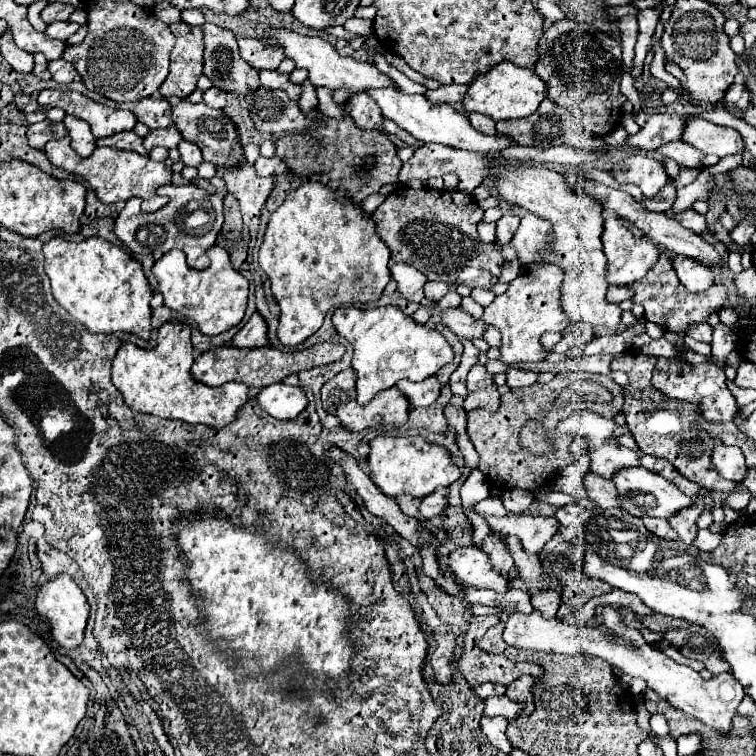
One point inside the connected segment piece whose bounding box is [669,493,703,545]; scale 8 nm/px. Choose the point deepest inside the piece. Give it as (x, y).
(685, 523)

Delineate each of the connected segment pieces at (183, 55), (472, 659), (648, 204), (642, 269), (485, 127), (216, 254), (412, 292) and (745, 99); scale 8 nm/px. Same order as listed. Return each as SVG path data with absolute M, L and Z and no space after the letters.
M183 21L169 25L169 29L175 35L175 47L171 49L171 71L159 93L165 99L187 99L203 73L203 31Z
M497 615L487 617L473 617L465 635L465 655L457 663L463 677L469 681L469 685L481 685L481 683L503 683L509 685L515 681L515 677L521 675L533 675L539 677L543 673L543 667L537 663L517 663L509 661L503 655L489 655L479 649L479 637L489 627L497 625Z
M667 183L667 187L663 187L659 195L655 195L655 197L651 197L651 199L643 197L641 205L643 205L643 209L649 209L649 211L659 211L659 213L663 213L663 211L671 209L673 201L675 201L675 187L673 187L673 183Z
M615 217L605 221L605 231L601 239L603 251L609 259L609 283L627 285L639 281L661 255L661 249L651 239L633 237L633 233Z
M469 113L467 121L481 133L497 133L495 131L495 123L489 117L483 117L481 113Z
M219 245L211 247L209 269L191 269L185 261L185 253L173 249L153 265L153 275L157 279L157 291L165 297L165 307L193 319L199 331L205 335L219 335L223 331L229 331L231 327L241 323L245 315L249 281L231 267L229 253Z
M393 263L389 269L391 269L391 279L397 283L397 291L405 299L419 303L423 299L423 285L427 283L423 273L419 273L415 267L403 265L403 263Z
M741 81L733 83L731 89L727 89L727 93L725 93L725 97L723 97L723 107L725 107L731 115L739 117L739 113L743 113L743 109L747 109L747 105L751 105L747 87L745 87Z

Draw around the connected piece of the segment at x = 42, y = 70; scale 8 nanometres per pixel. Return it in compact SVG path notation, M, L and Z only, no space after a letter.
M35 55L35 69L33 75L37 75L39 79L51 79L51 73L47 71L47 59L43 55Z

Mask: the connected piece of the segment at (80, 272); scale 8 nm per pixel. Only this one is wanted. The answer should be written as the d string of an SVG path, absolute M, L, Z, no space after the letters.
M55 237L43 247L43 253L45 253L45 273L51 279L53 297L67 313L71 313L71 317L83 323L87 331L91 333L125 331L125 333L133 333L149 341L149 333L151 333L151 305L149 303L153 297L153 291L149 287L149 281L143 275L139 261L131 259L123 249L111 245L109 241L101 237L89 237L81 243Z

